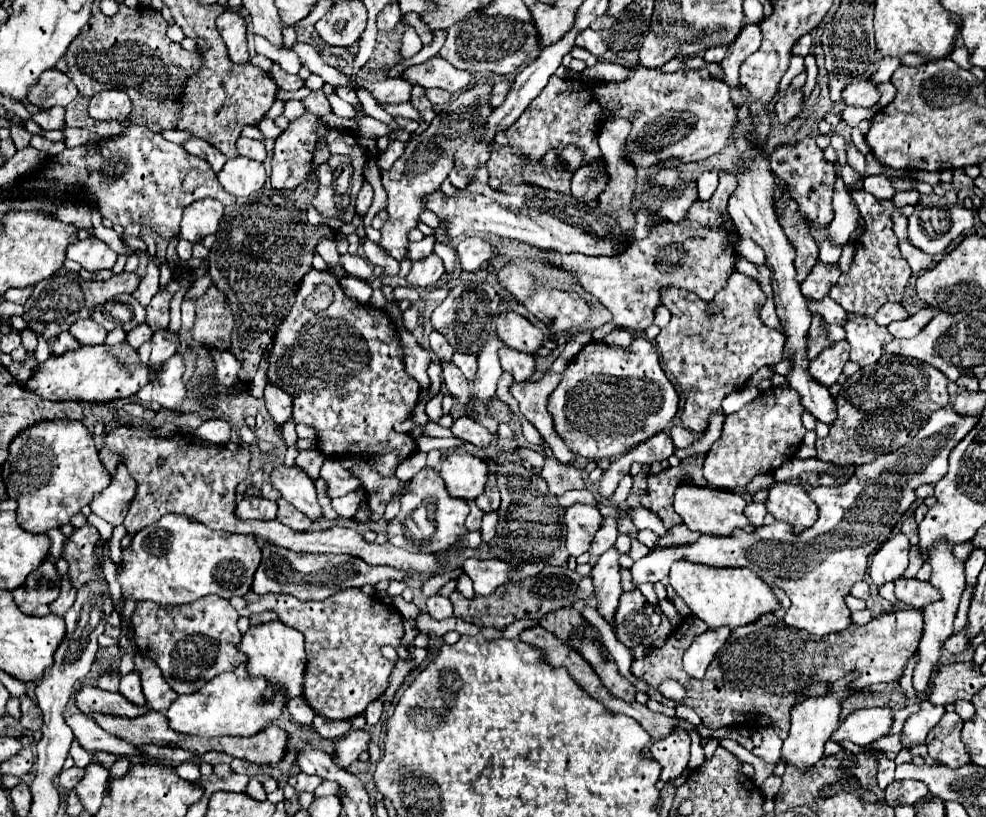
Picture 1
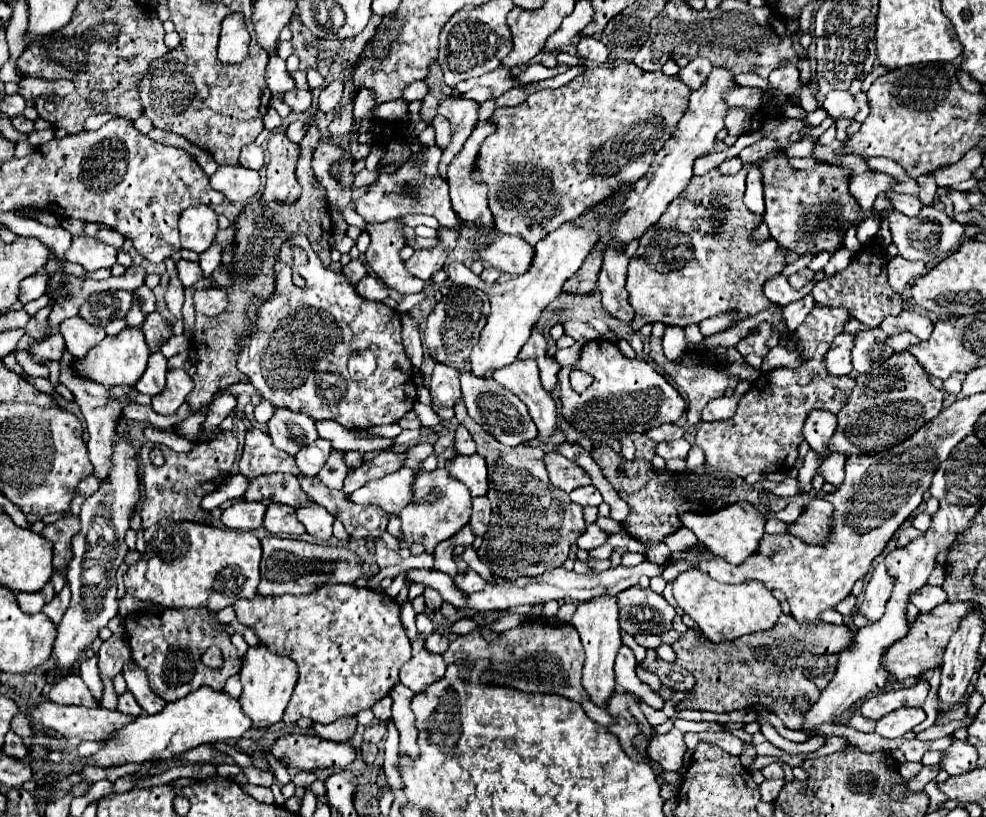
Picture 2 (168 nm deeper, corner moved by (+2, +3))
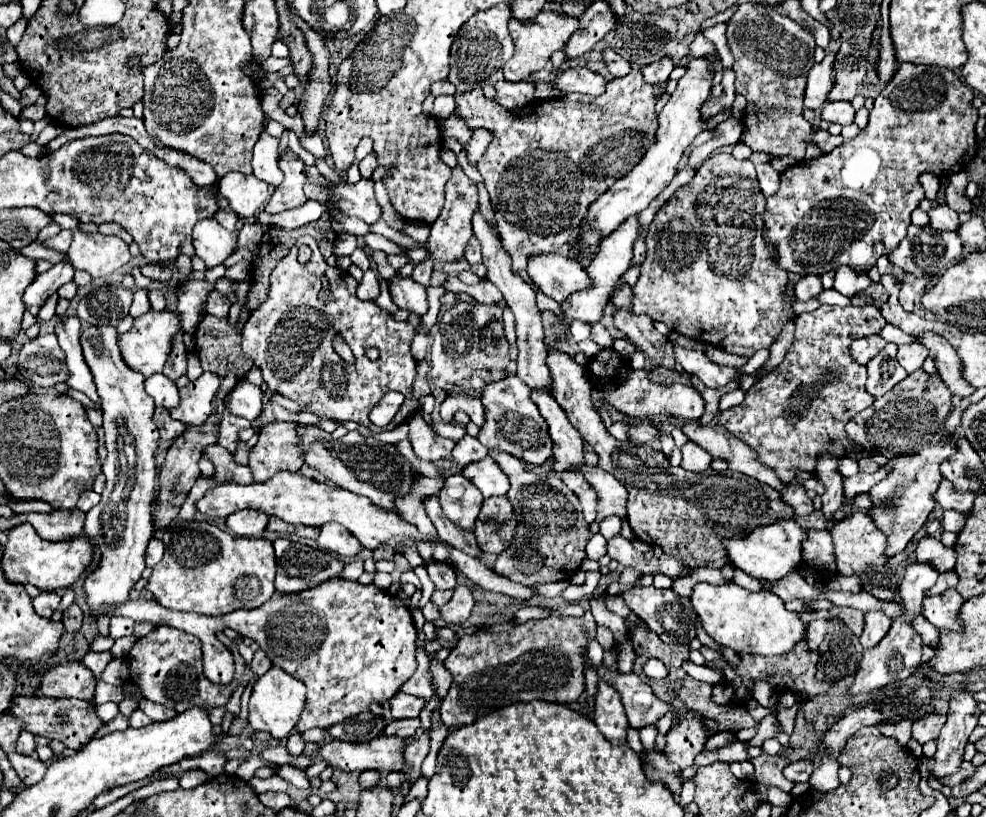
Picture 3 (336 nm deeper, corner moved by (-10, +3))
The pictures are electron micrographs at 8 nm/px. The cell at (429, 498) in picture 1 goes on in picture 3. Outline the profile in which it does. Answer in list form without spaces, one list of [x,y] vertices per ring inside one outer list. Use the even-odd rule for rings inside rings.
[[[450,475],[440,491],[440,505],[444,515],[464,529],[474,529],[484,497],[476,485],[464,475]]]

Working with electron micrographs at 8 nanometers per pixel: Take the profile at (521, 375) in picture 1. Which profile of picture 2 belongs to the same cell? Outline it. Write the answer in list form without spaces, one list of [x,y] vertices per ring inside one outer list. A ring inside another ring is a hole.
[[[516,359],[508,367],[494,371],[492,377],[494,381],[498,381],[502,387],[516,393],[524,401],[524,405],[530,411],[530,417],[538,427],[540,433],[538,439],[546,441],[556,431],[560,415],[556,411],[554,399],[540,385],[536,363],[532,363],[532,359],[524,359],[524,361]]]

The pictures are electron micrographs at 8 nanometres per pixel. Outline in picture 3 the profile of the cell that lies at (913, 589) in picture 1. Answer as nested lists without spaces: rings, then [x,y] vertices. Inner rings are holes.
[[[950,589],[948,593],[942,593],[936,597],[926,597],[922,615],[938,629],[962,633],[962,625],[958,621],[962,603],[964,603],[964,599],[960,597],[960,593],[956,593],[956,589]]]

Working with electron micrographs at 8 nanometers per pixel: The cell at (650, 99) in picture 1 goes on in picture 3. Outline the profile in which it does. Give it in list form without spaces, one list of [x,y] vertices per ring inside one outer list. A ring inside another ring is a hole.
[[[630,71],[624,79],[612,79],[606,85],[606,93],[592,97],[582,93],[568,93],[554,101],[532,101],[522,109],[504,109],[496,101],[484,97],[482,89],[472,89],[466,93],[456,93],[454,113],[464,119],[468,129],[490,129],[494,133],[492,143],[484,151],[482,159],[476,163],[484,185],[490,193],[492,209],[496,213],[500,239],[508,255],[512,257],[512,271],[520,275],[534,291],[538,291],[526,273],[528,259],[532,255],[558,253],[578,229],[580,221],[588,213],[588,207],[604,193],[608,187],[624,177],[640,161],[640,155],[650,147],[656,135],[658,117],[654,113],[656,99],[652,95],[654,87],[644,83],[640,71]]]

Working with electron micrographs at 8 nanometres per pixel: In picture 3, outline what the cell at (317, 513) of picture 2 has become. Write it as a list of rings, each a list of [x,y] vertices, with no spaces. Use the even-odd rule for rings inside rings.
[[[328,523],[328,527],[322,527],[316,543],[320,549],[344,557],[356,557],[362,551],[360,543],[356,543],[356,539],[352,539],[352,535],[348,535],[348,529],[340,527],[340,523]]]

